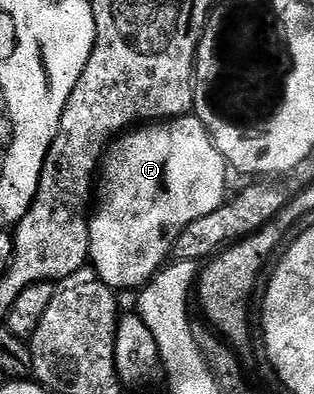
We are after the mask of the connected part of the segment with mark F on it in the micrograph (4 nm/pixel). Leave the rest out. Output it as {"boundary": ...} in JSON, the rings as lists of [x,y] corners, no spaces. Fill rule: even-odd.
{"boundary":[[[194,115],[174,117],[156,123],[145,123],[118,136],[105,150],[105,156],[99,166],[99,184],[95,189],[95,212],[89,223],[89,260],[92,269],[103,279],[103,283],[107,283],[115,291],[122,291],[121,289],[137,291],[148,285],[170,260],[173,244],[179,239],[181,229],[187,227],[187,223],[195,223],[195,219],[203,219],[203,215],[211,215],[211,211],[215,211],[225,204],[227,200],[225,169],[227,170],[227,162],[224,153],[217,150],[217,144],[212,141],[209,129]]]}

